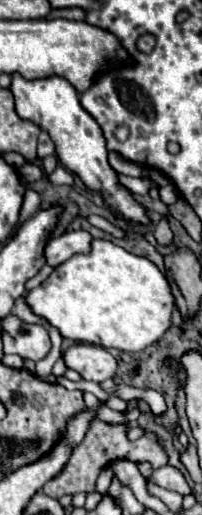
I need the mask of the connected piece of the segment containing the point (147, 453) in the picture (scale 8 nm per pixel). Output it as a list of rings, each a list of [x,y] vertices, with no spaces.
[[[93,420],[91,426],[89,426],[89,432],[85,436],[85,440],[81,442],[81,446],[77,446],[67,462],[67,466],[61,470],[61,474],[57,474],[53,480],[49,480],[45,486],[43,486],[43,492],[47,496],[53,496],[53,498],[61,498],[63,494],[77,494],[77,492],[93,492],[95,490],[95,480],[101,472],[103,466],[107,466],[111,460],[117,460],[117,458],[129,458],[133,462],[139,462],[139,460],[149,460],[153,464],[153,468],[161,468],[167,464],[167,454],[163,452],[161,444],[155,442],[155,438],[149,434],[149,436],[143,436],[139,440],[129,440],[127,438],[127,426],[125,424],[105,424],[101,420]]]

